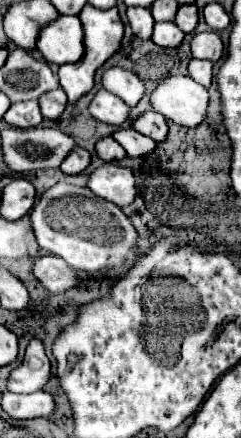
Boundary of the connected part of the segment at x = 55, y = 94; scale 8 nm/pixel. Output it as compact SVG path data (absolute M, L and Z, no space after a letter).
M54 89L46 95L42 95L38 103L40 103L42 115L46 119L60 119L60 115L64 113L64 109L68 105L68 99L66 99L66 93L62 89Z

